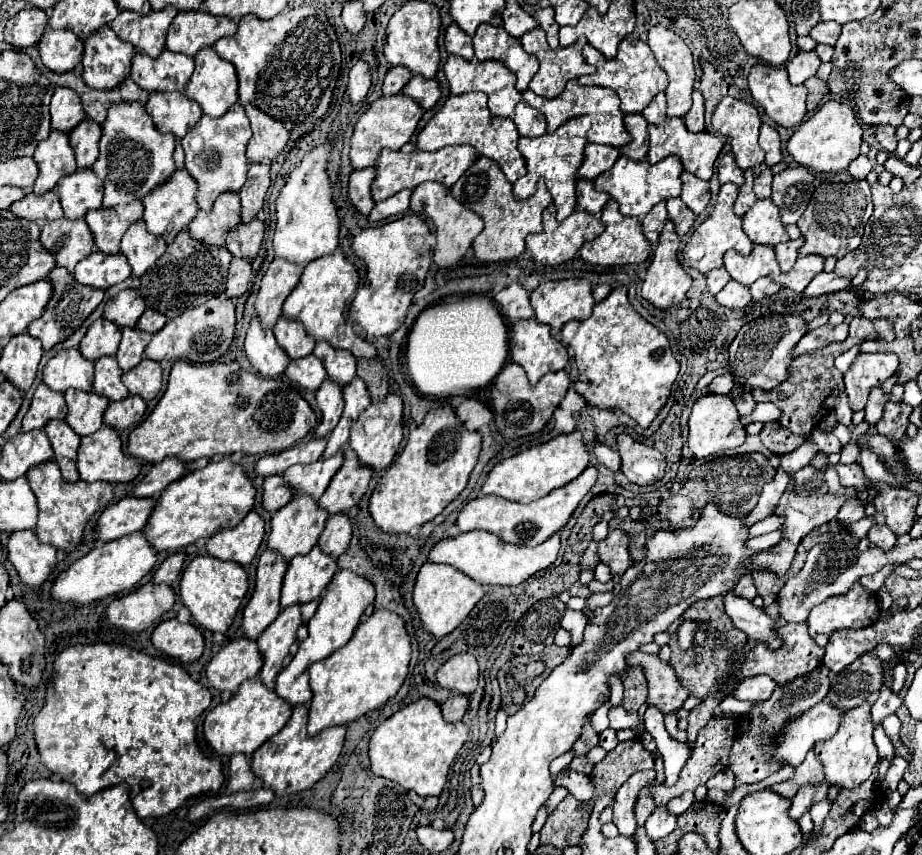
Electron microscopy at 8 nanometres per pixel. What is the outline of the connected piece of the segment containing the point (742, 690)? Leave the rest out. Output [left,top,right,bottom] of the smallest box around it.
[733,675,775,701]

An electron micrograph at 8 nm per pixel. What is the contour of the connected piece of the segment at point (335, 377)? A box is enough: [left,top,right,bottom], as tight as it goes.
[313,341,357,387]

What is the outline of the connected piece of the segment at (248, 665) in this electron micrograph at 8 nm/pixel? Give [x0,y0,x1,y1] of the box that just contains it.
[207,637,263,695]

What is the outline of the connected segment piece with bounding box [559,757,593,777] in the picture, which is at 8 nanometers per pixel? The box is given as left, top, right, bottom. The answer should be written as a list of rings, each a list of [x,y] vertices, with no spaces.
[[[575,757],[575,759],[571,761],[571,765],[559,773],[559,777],[567,775],[567,773],[571,773],[571,771],[587,771],[587,775],[589,775],[589,773],[591,773],[591,769],[593,769],[593,765],[591,765],[589,761],[585,763],[585,759],[583,759],[583,757]]]

